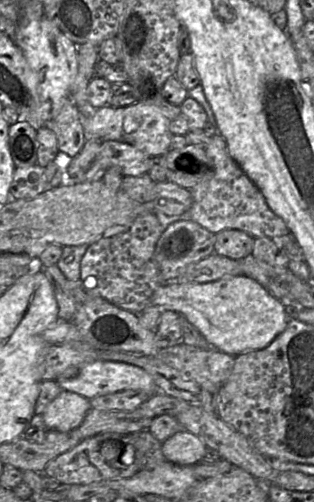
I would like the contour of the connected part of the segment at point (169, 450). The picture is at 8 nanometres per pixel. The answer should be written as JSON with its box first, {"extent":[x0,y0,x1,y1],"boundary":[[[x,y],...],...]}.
{"extent":[162,429,205,466],"boundary":[[[182,429],[162,442],[162,452],[171,463],[195,466],[203,460],[205,446],[198,436]]]}

